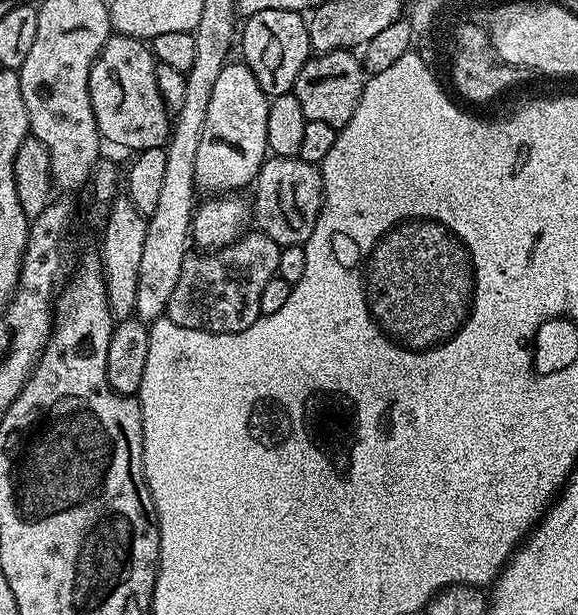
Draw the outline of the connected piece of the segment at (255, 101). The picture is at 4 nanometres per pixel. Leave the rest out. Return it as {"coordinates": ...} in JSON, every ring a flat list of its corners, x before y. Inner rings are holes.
{"coordinates":[[226,64,220,71,212,90,212,99,208,102,208,115,204,118,204,135,200,135,200,147,196,150,195,186,203,189,206,195,230,195,249,186,258,176,263,161,268,156,268,111,270,101,266,93,256,83,256,75,244,64]]}

